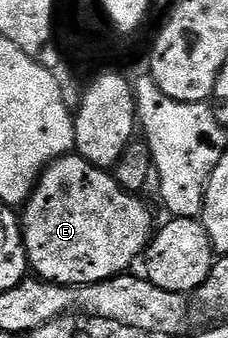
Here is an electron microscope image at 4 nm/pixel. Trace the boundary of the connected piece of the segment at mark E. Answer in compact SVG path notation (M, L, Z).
M67 155L52 162L38 178L30 200L20 213L22 242L26 244L26 259L44 281L54 281L58 285L91 285L97 281L108 281L127 272L134 260L141 258L156 232L154 217L141 196L129 193L120 187L113 172L97 169L83 157Z

